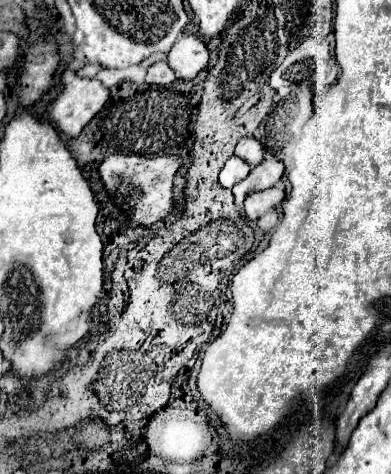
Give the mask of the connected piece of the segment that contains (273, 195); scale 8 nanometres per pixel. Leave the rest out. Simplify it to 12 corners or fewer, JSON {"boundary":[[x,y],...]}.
{"boundary":[[284,187],[252,193],[244,213],[256,221],[284,201]]}

